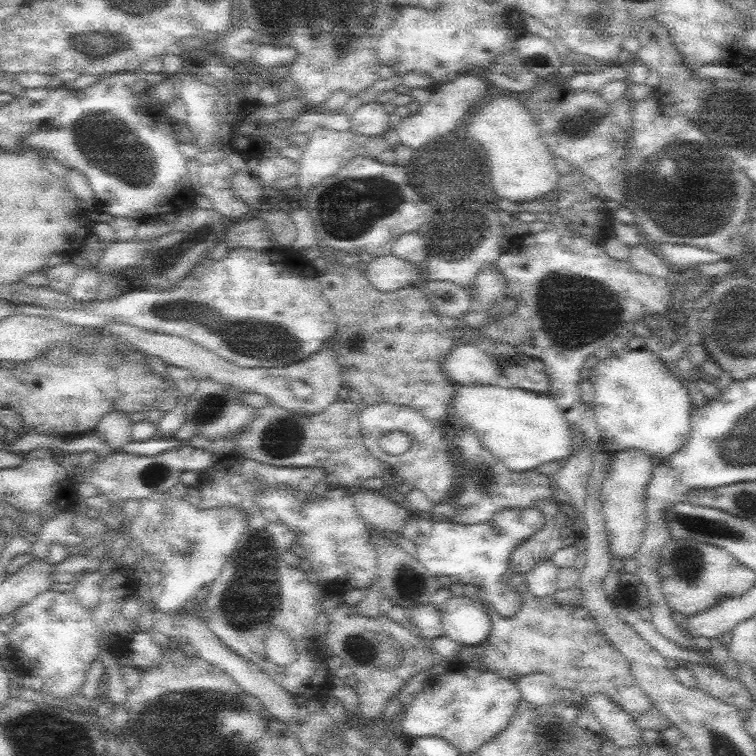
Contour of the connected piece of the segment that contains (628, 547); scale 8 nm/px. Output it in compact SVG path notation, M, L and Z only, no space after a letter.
M635 449L613 454L611 459L610 470L601 490L602 512L606 520L610 552L626 561L635 556L644 542L647 526L647 490L655 464L652 462L652 457L642 450Z

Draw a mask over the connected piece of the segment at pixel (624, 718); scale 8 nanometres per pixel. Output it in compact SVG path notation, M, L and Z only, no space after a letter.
M594 693L586 699L585 705L602 723L604 735L612 739L616 747L642 745L645 748L646 742L642 738L642 729L638 726L638 721L607 694Z

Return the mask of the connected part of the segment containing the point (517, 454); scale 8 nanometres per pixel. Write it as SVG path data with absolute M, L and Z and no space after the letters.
M458 385L452 397L449 422L473 428L484 447L505 462L510 470L518 473L544 463L566 460L574 449L570 422L556 399L548 394L536 396L534 392L522 388Z

